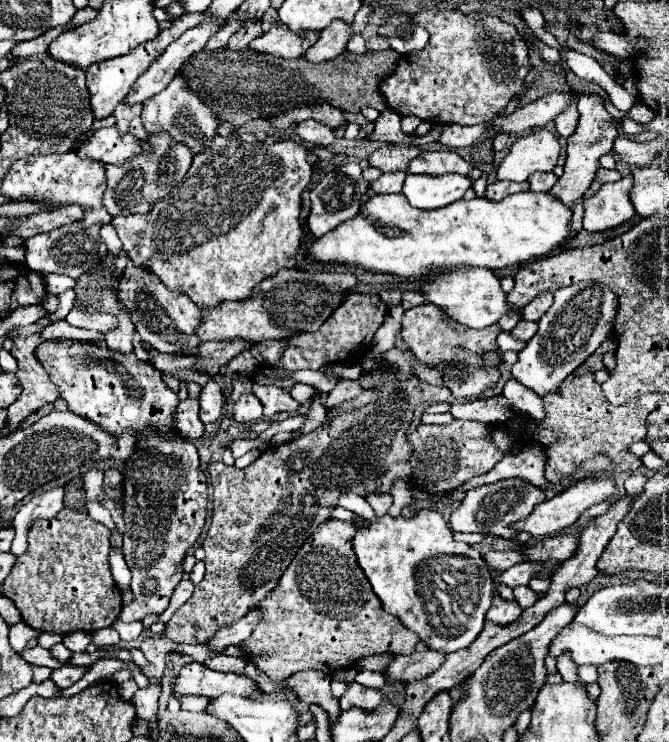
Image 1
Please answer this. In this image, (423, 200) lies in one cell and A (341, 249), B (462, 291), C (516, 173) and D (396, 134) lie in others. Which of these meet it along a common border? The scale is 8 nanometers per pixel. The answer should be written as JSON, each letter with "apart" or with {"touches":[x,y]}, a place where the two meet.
{"A":{"touches":[427,209]},"B":"apart","C":"apart","D":"apart"}

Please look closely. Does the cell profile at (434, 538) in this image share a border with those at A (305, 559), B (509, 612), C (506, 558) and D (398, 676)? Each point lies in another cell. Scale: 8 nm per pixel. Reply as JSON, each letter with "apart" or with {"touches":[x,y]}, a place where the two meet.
{"A":{"touches":[373,589]},"B":{"touches":[489,607]},"C":{"touches":[486,562]},"D":{"touches":[438,650]}}

